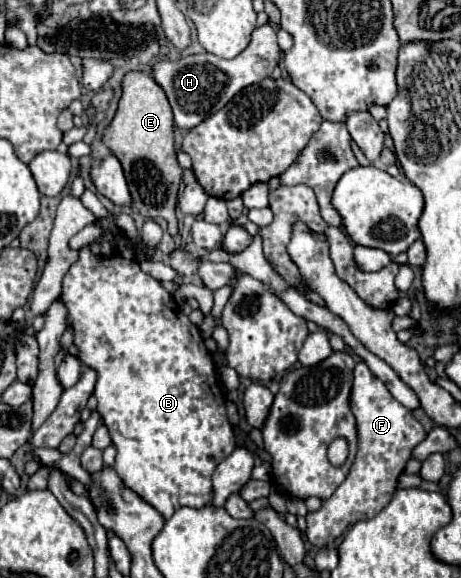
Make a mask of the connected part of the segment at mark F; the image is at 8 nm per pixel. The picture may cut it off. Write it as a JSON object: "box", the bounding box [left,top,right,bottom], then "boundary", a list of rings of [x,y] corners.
{"box":[305,362,427,548],"boundary":[[[359,362],[355,366],[353,376],[351,410],[357,420],[357,456],[345,482],[335,490],[335,494],[323,500],[319,512],[309,512],[305,516],[305,534],[309,542],[319,548],[333,544],[337,538],[343,536],[349,526],[359,520],[373,518],[377,512],[381,512],[381,508],[389,504],[413,448],[427,436],[425,428],[413,416],[413,412],[391,396],[387,386],[367,368],[365,362]]]}

